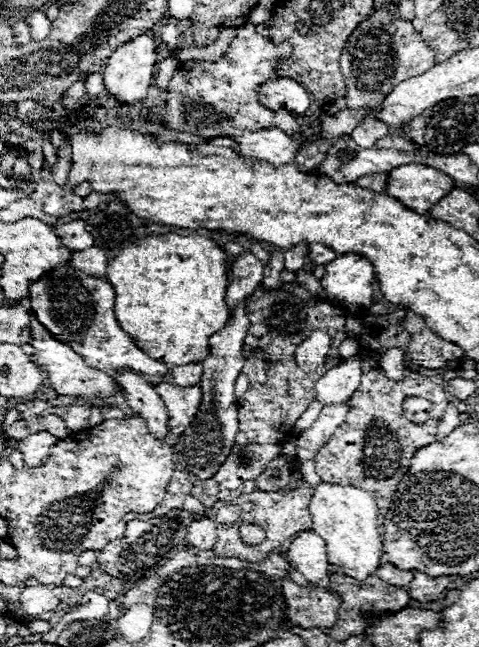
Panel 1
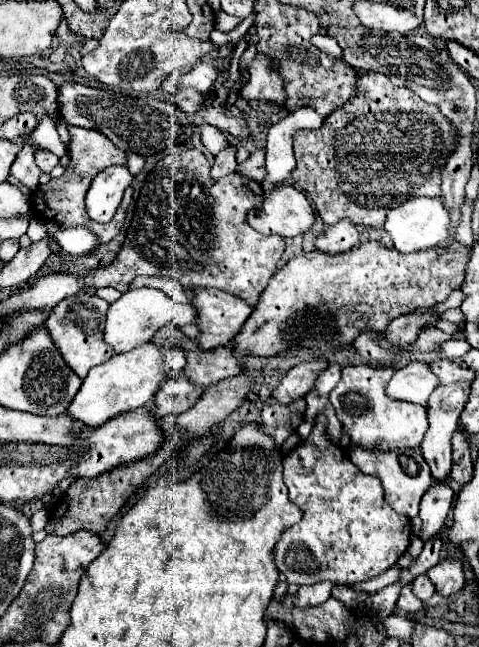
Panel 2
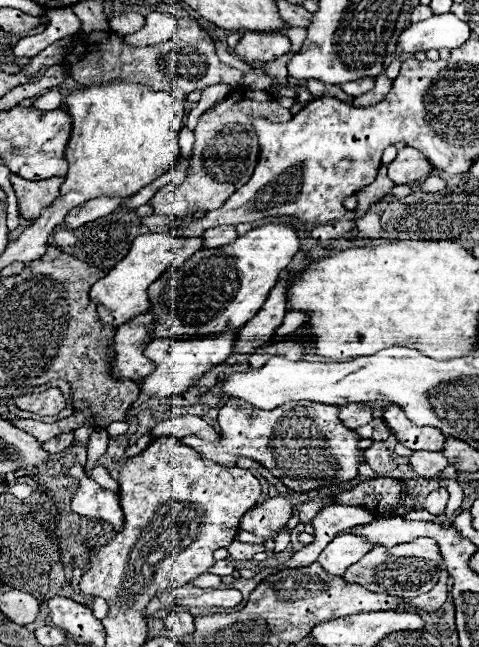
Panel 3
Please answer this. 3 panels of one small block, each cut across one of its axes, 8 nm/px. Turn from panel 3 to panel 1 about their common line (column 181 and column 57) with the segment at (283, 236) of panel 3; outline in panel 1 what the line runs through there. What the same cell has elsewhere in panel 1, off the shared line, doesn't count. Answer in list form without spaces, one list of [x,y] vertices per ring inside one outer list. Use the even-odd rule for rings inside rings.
[[[60,262],[30,284],[30,304],[34,316],[50,330],[60,342],[78,352],[86,364],[98,370],[134,370],[140,374],[164,376],[168,366],[140,350],[134,340],[118,326],[114,316],[114,288],[100,278],[94,278],[70,262]]]

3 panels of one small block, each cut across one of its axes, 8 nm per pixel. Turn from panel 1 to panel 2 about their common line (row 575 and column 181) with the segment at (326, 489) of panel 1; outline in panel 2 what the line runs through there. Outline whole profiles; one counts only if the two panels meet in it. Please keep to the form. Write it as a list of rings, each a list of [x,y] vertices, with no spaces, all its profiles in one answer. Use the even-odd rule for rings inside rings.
[[[152,340],[144,342],[128,352],[114,354],[108,362],[94,366],[88,378],[82,382],[78,394],[68,406],[68,414],[88,426],[100,426],[116,414],[136,410],[154,400],[158,388],[168,380],[176,378],[188,364],[186,350],[180,346],[156,346]]]

